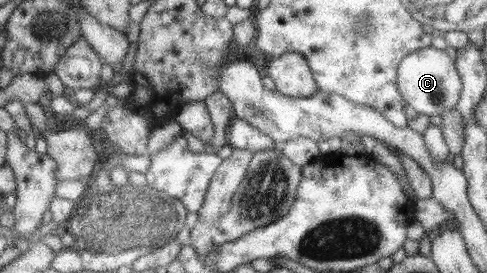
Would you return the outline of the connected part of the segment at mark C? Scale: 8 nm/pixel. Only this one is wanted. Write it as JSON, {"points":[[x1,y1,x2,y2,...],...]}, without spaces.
{"points":[[427,47,410,52,398,64,396,87,406,104,418,115,440,115,455,108,462,84,452,58,445,50]]}

